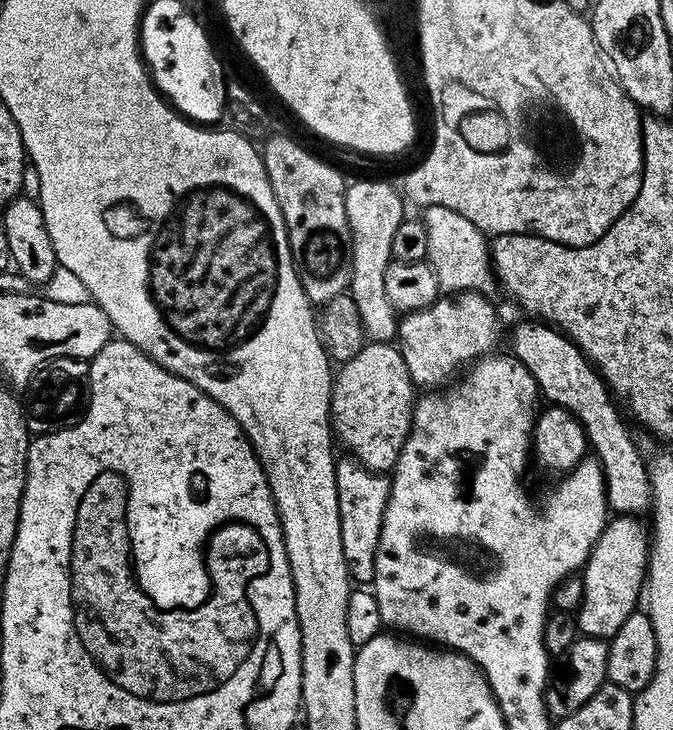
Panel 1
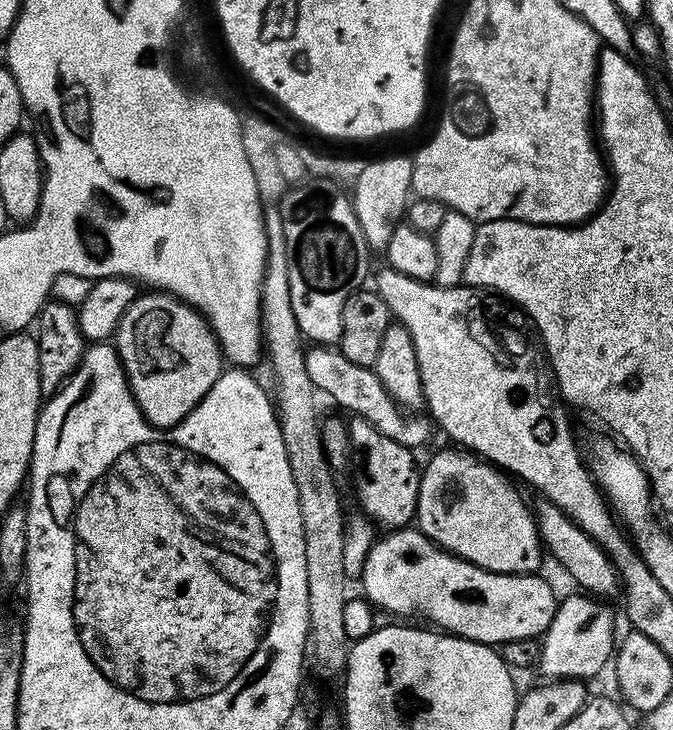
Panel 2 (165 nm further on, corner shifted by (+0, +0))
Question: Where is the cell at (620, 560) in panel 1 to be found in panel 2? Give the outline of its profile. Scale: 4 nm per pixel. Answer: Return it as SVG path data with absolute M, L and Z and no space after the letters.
M588 594L568 596L559 601L548 631L542 636L538 669L542 677L552 680L581 680L596 676L604 667L609 667L614 656L612 635L616 632L616 620L607 608L607 603Z

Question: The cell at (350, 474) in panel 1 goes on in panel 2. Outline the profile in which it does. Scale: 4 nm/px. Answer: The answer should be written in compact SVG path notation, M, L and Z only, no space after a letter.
M352 416L347 421L350 469L356 483L356 496L360 499L359 511L372 524L384 530L400 529L411 525L416 514L421 469L416 468L413 449L399 445L394 438L386 438L366 418Z

